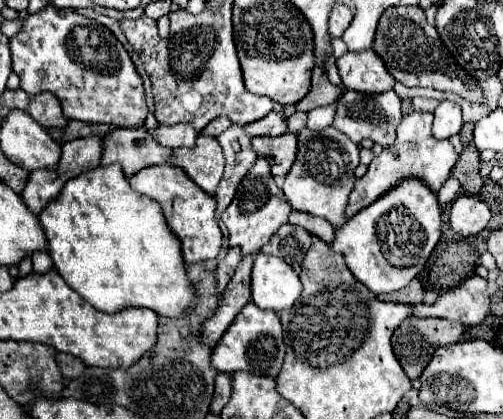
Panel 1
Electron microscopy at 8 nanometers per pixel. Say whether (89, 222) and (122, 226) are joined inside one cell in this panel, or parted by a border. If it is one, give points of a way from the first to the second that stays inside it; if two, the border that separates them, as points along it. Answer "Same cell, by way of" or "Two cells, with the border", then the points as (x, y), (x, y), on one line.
Same cell, by way of (93, 224)

